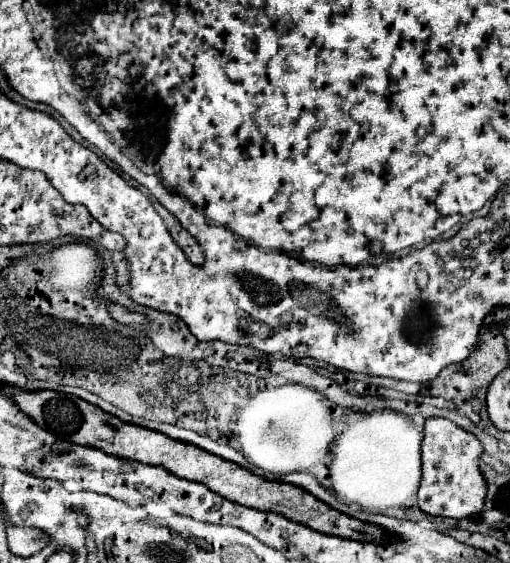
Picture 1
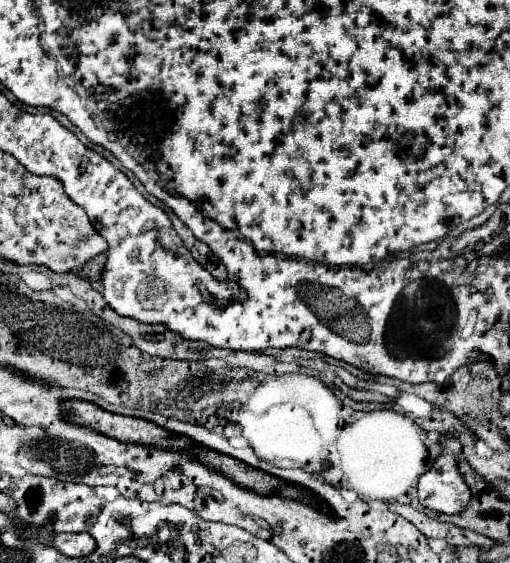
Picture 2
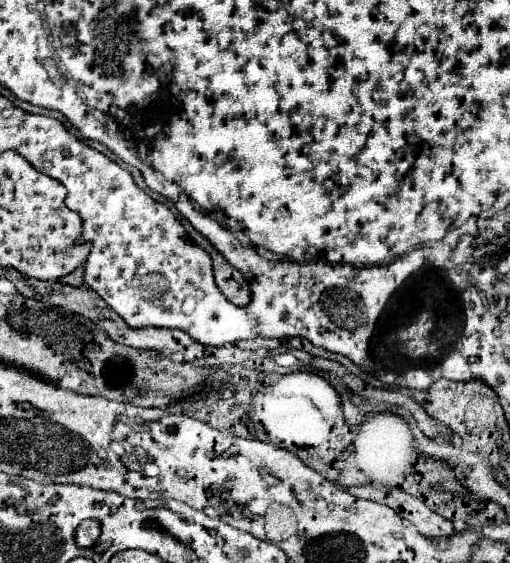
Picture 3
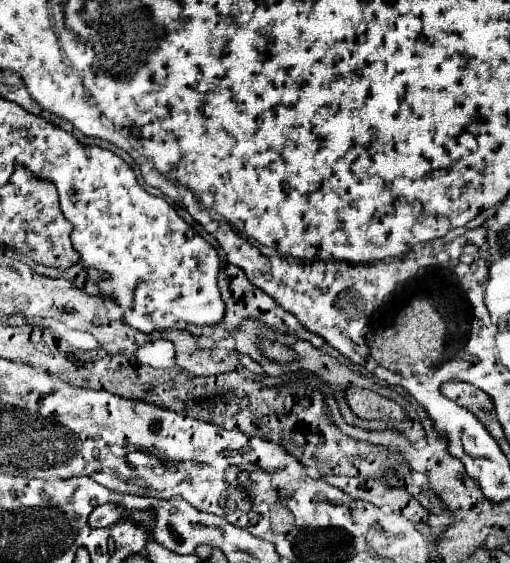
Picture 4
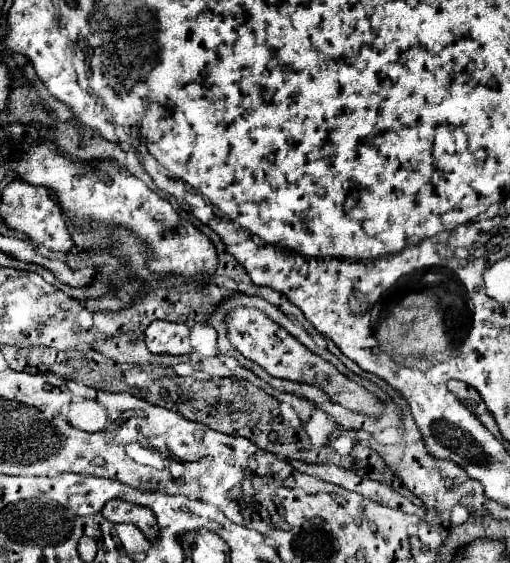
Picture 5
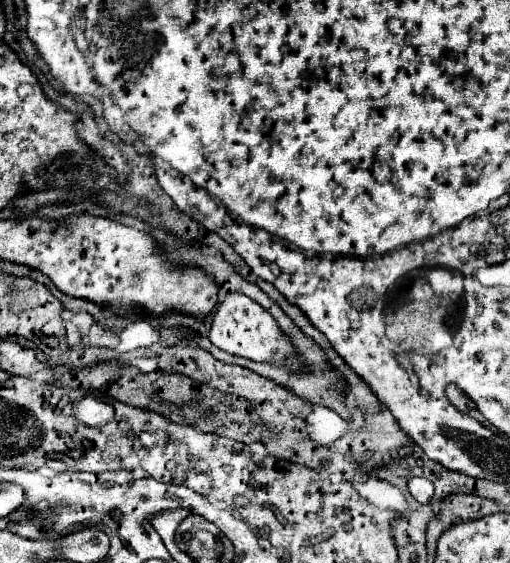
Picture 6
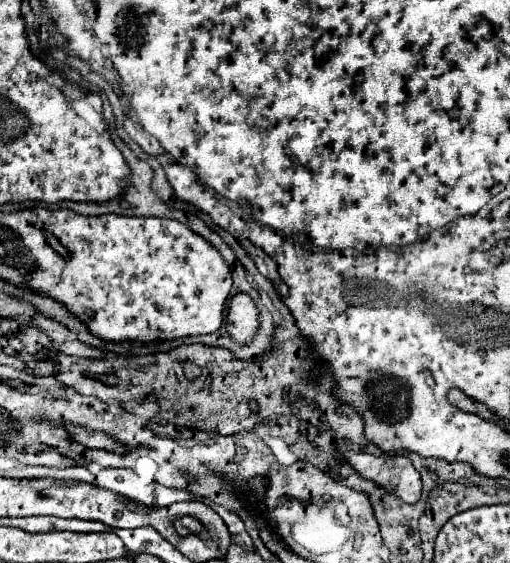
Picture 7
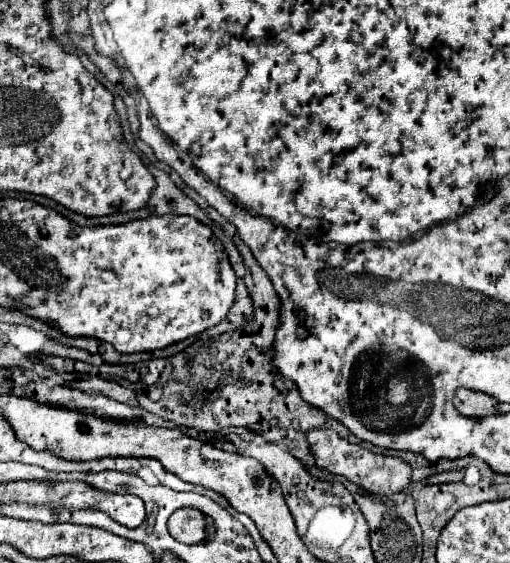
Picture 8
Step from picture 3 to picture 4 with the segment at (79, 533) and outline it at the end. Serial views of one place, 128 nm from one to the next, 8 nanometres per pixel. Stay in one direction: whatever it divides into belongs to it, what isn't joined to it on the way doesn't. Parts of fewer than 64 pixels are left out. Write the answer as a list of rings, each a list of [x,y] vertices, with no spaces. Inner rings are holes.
[[[104,504],[100,508],[96,508],[90,518],[88,518],[88,526],[90,528],[108,528],[112,524],[116,524],[122,516],[126,516],[128,512],[122,510],[120,506],[116,504]]]

